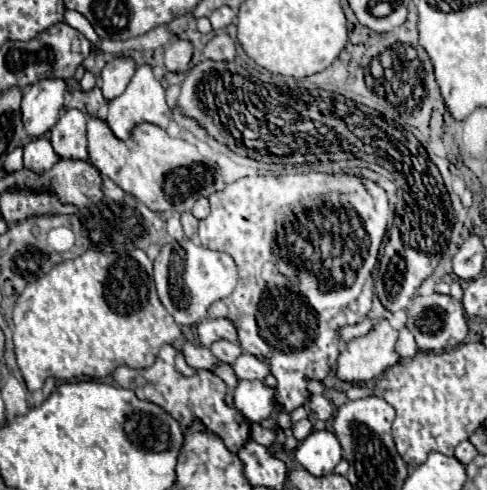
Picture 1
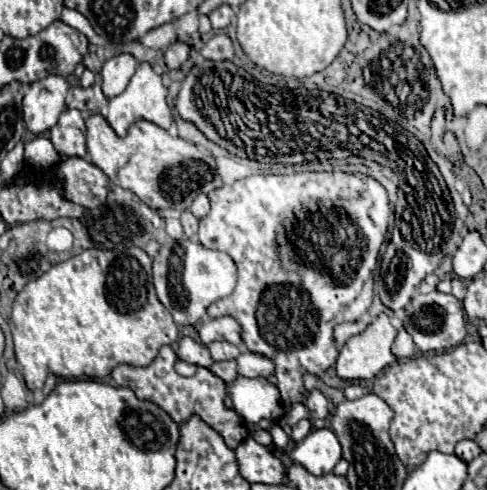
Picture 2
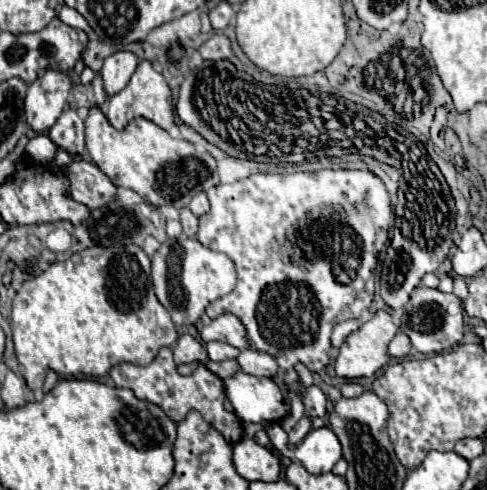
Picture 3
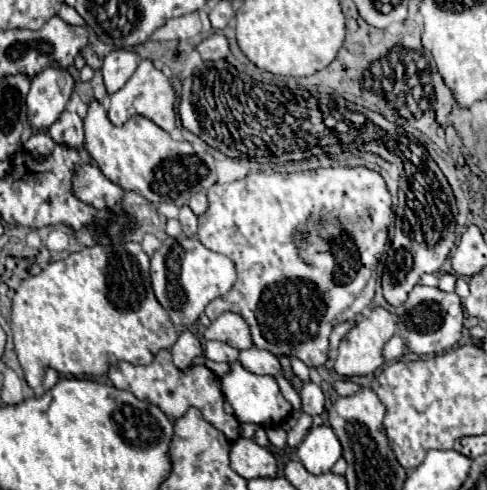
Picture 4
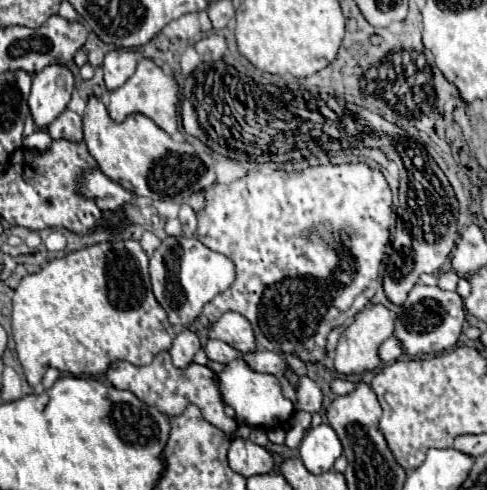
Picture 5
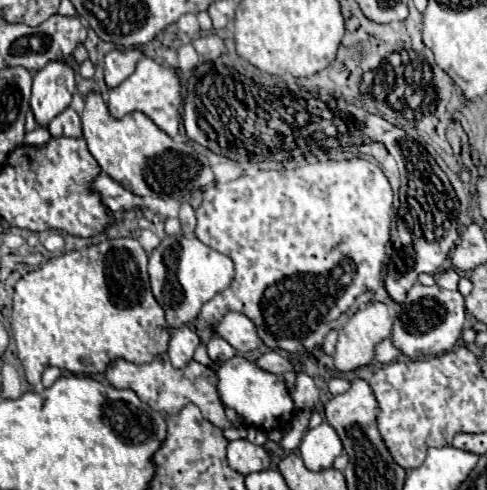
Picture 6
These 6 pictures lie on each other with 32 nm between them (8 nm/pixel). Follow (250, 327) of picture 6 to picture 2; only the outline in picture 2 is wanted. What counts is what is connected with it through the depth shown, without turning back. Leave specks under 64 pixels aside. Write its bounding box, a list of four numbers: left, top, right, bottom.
[198,316,242,346]

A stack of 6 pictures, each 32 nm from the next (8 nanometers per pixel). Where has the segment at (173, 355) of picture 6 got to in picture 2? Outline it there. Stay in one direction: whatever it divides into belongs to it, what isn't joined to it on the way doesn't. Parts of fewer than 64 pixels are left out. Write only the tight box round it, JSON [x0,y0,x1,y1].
[176,338,212,368]

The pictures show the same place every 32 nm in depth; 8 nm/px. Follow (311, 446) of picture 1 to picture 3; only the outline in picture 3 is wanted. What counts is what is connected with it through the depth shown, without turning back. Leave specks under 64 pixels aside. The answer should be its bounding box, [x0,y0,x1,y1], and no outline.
[292,428,342,474]

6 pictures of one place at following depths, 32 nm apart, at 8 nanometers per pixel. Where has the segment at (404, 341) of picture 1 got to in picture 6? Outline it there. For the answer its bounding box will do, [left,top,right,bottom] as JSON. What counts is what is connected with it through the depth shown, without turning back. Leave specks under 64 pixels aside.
[376,338,400,360]

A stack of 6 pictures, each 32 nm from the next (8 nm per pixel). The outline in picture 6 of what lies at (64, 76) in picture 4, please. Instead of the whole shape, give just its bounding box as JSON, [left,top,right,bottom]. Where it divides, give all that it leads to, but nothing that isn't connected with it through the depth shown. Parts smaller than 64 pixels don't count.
[30,62,76,126]

